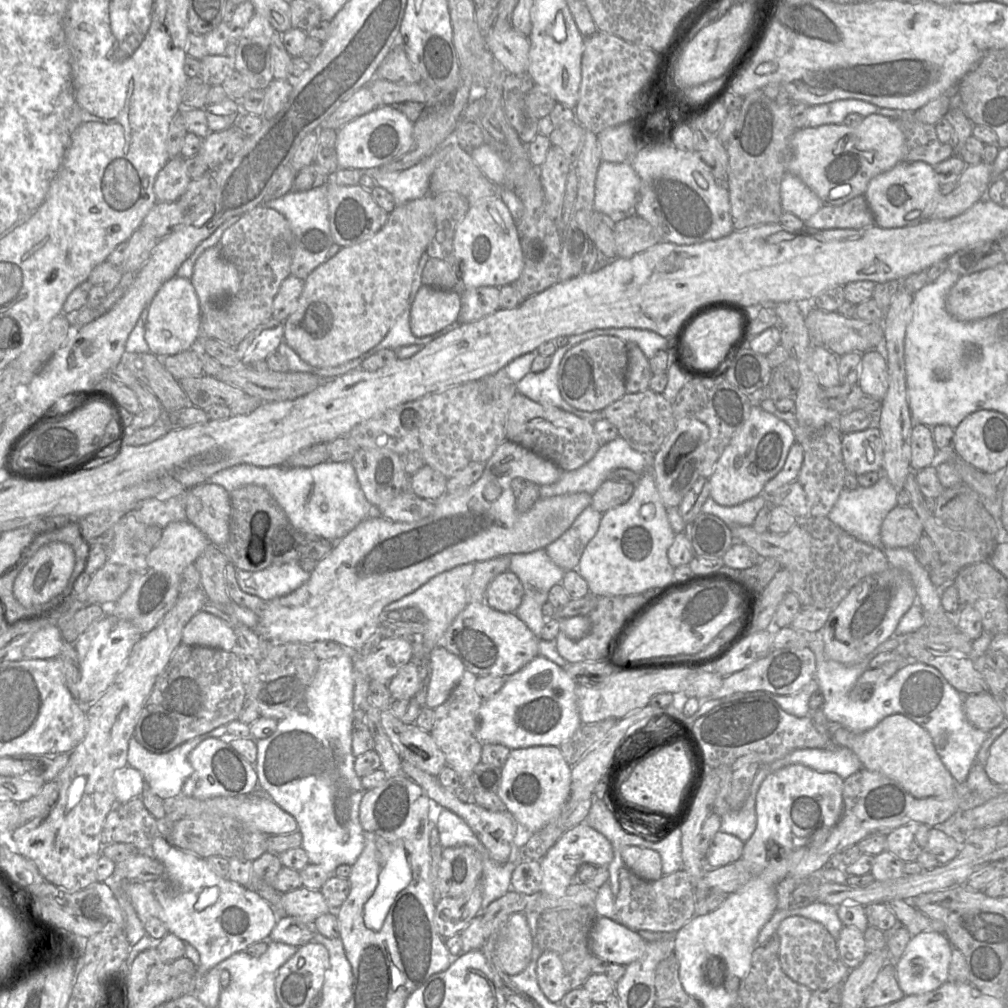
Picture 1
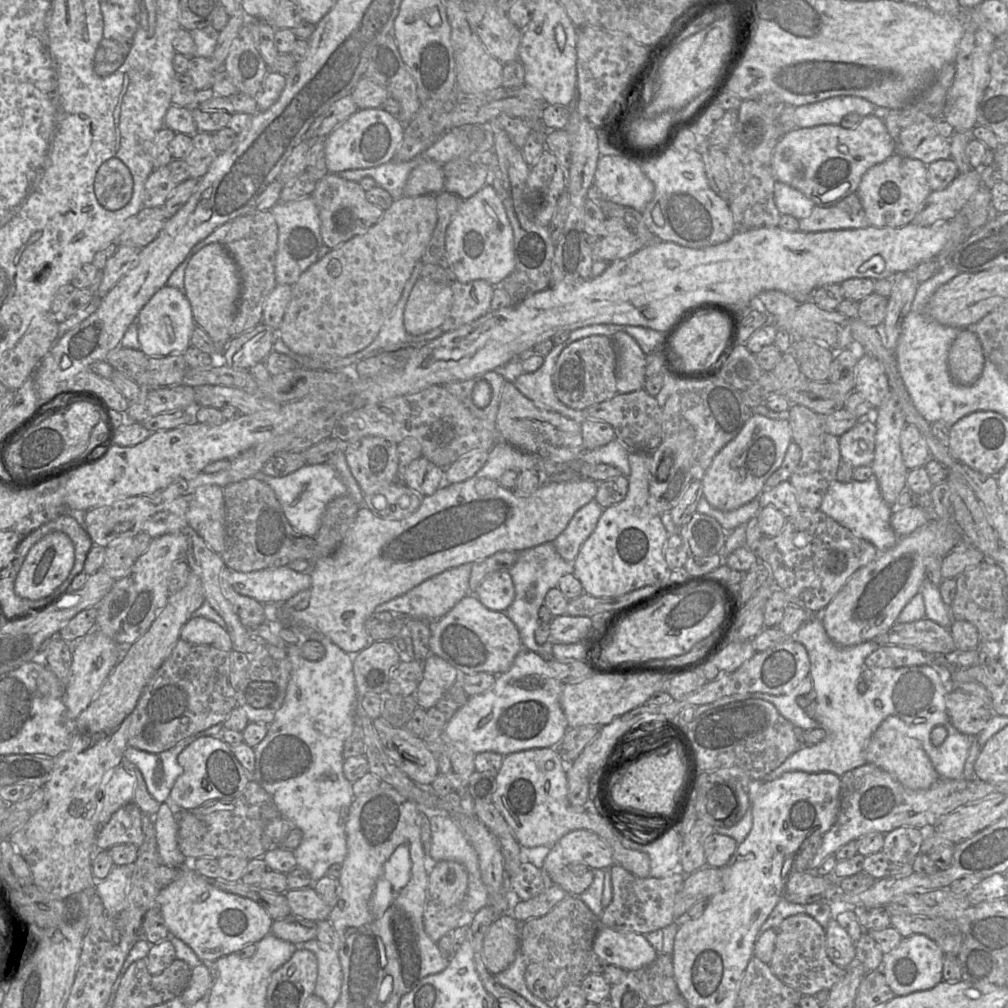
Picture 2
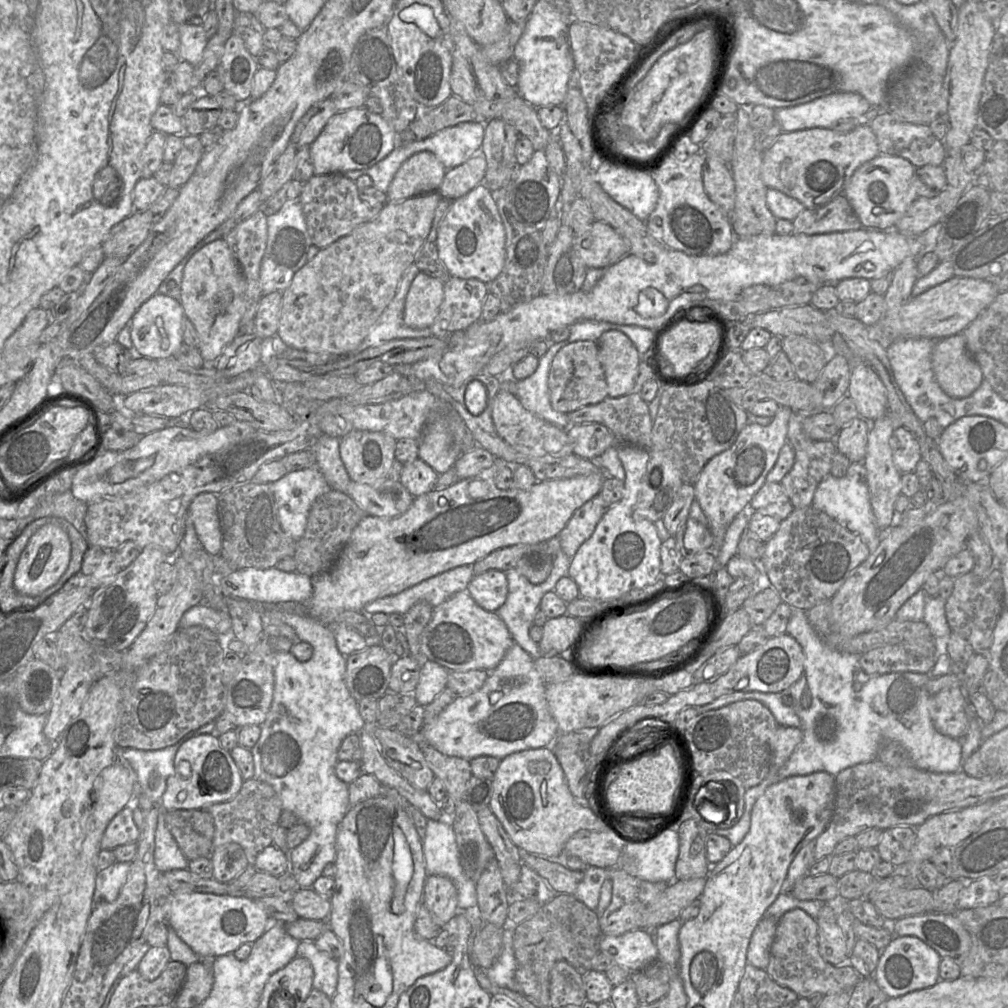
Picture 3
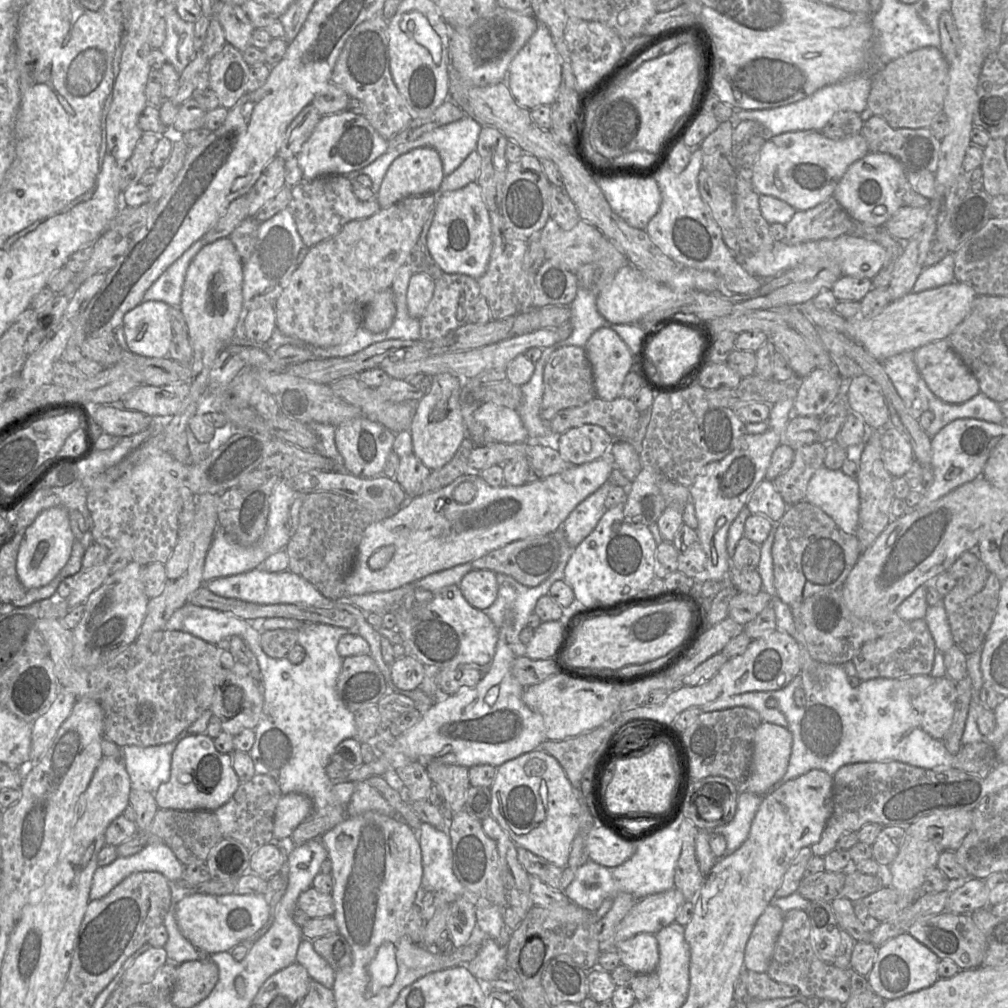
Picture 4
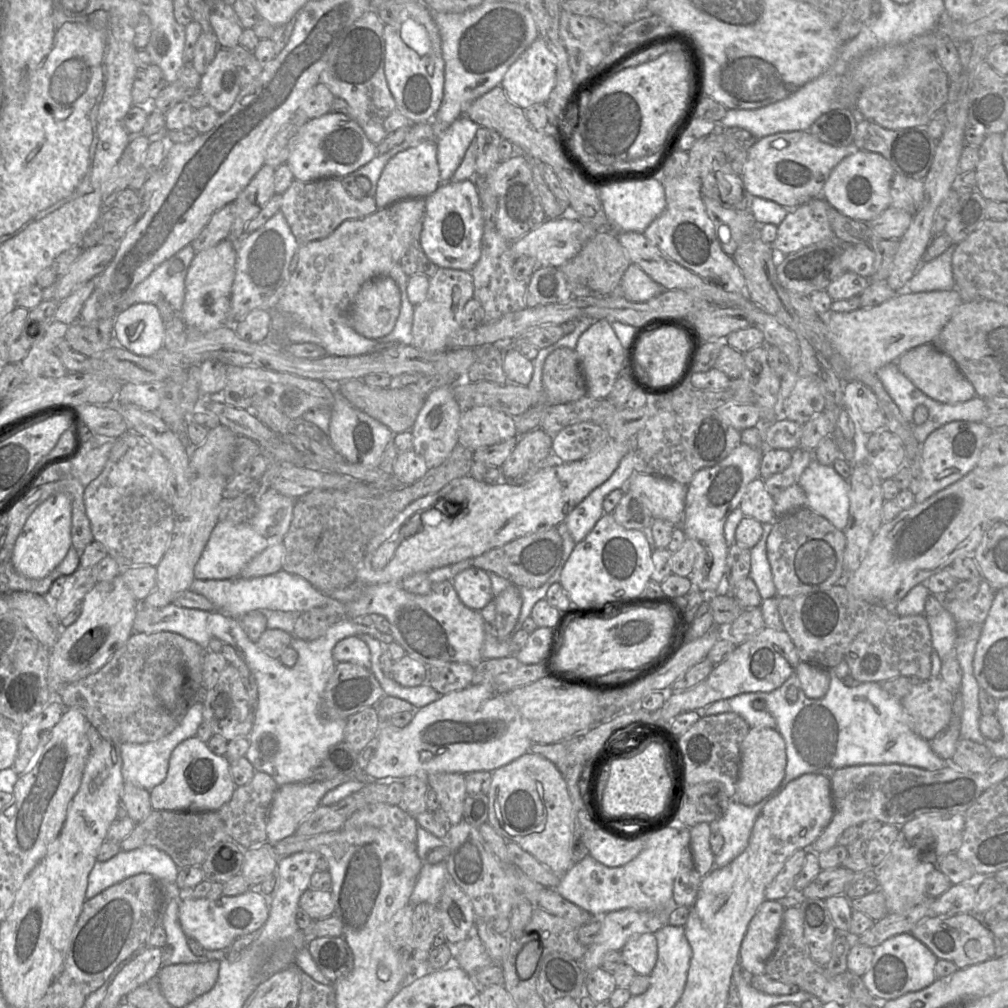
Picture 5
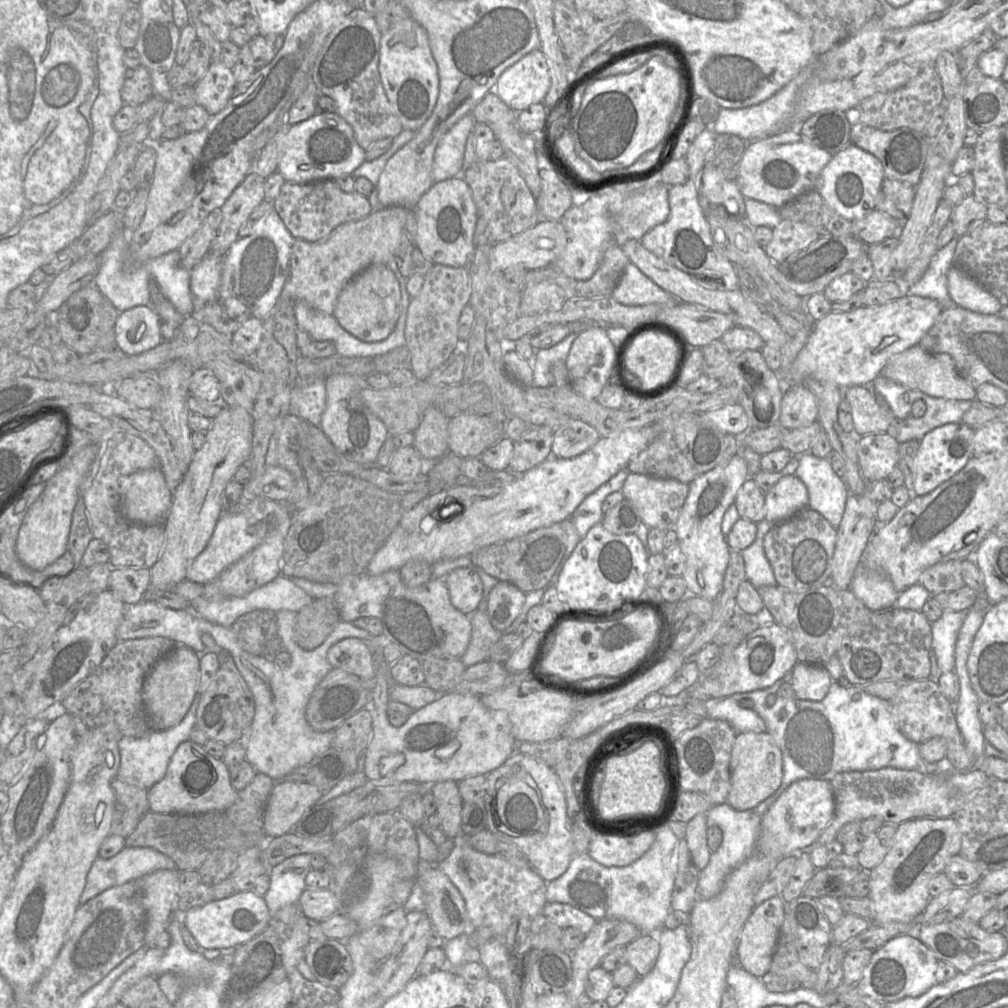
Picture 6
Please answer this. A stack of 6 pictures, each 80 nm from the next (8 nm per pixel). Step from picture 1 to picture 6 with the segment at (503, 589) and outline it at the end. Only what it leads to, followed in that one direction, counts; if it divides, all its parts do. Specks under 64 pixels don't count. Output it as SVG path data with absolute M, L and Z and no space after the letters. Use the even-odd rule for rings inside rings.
M457 568L445 576L444 581L456 609L466 615L477 610L483 597L483 583L474 568Z

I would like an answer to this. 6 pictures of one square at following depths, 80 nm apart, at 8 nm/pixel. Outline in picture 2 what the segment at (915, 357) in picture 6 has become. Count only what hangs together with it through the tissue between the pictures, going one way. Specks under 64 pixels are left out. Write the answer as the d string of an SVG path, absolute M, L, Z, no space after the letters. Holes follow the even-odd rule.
M962 329L948 354L948 371L954 383L974 384L982 374L985 357L978 337L970 329Z

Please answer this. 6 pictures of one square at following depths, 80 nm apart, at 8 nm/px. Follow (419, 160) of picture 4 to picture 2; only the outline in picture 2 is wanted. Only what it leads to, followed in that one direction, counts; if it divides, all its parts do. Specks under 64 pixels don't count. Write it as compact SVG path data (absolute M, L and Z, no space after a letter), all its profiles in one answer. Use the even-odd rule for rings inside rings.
M425 161L411 171L404 187L404 196L436 195L444 190L445 179L442 165Z

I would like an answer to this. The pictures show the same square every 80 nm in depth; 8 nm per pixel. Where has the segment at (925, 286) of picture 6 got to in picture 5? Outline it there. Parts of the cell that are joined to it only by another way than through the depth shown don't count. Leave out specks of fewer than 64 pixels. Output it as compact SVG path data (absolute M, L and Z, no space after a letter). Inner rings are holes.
M953 243L938 257L929 262L920 262L920 268L908 281L907 291L913 293L949 291L956 288L952 259L956 245Z

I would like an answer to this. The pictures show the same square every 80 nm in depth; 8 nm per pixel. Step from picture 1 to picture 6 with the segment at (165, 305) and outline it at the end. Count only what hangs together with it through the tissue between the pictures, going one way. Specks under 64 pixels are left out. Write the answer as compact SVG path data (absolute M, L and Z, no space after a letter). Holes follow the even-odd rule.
M150 305L120 312L115 322L114 335L116 348L128 356L149 351L163 341L159 317Z

